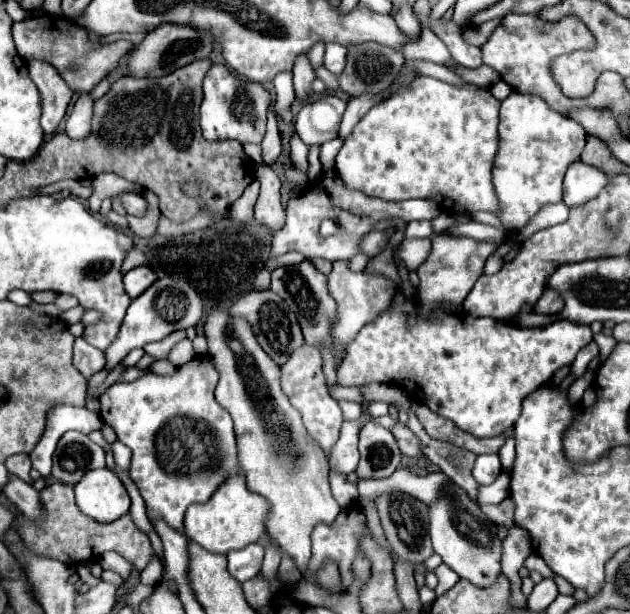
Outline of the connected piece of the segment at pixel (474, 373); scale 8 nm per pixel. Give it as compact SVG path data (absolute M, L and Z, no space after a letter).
M404 298L404 302L400 306L396 306L394 300L392 300L390 306L384 312L380 312L376 316L376 320L366 324L358 332L358 336L350 342L350 346L346 350L346 360L338 368L338 382L340 382L340 386L364 386L368 382L386 382L386 384L394 384L394 386L402 386L402 388L414 388L412 394L414 394L416 400L424 402L432 412L438 412L440 416L452 420L460 430L464 430L464 432L468 432L468 434L472 434L476 438L492 438L492 436L500 436L504 430L512 428L516 424L518 416L520 416L522 400L528 394L532 394L538 386L546 384L558 368L562 368L566 364L572 364L576 354L578 354L578 350L584 348L586 344L590 344L592 340L594 340L594 334L592 334L590 326L574 324L570 320L556 320L556 322L552 322L548 326L542 326L542 328L522 328L522 326L516 326L512 322L502 322L502 320L494 320L494 318L476 318L476 316L470 316L470 314L440 312L440 314L432 314L430 318L424 318L424 314L418 308L418 302L412 300L412 298Z

